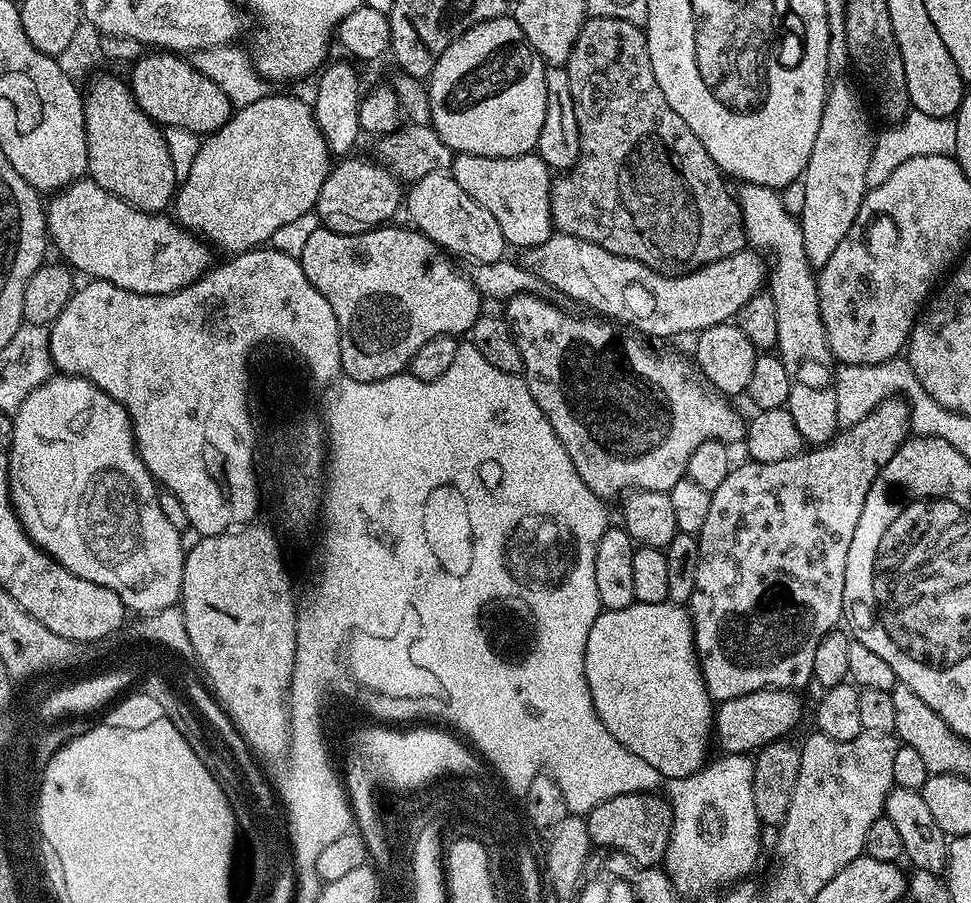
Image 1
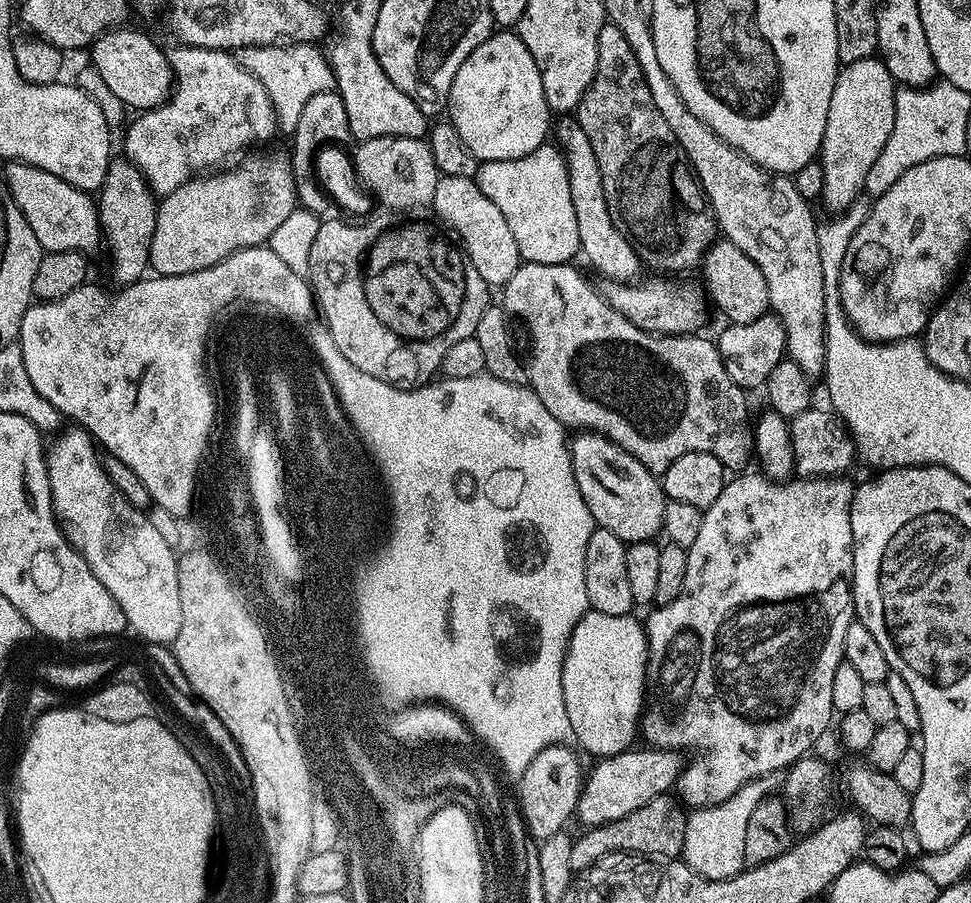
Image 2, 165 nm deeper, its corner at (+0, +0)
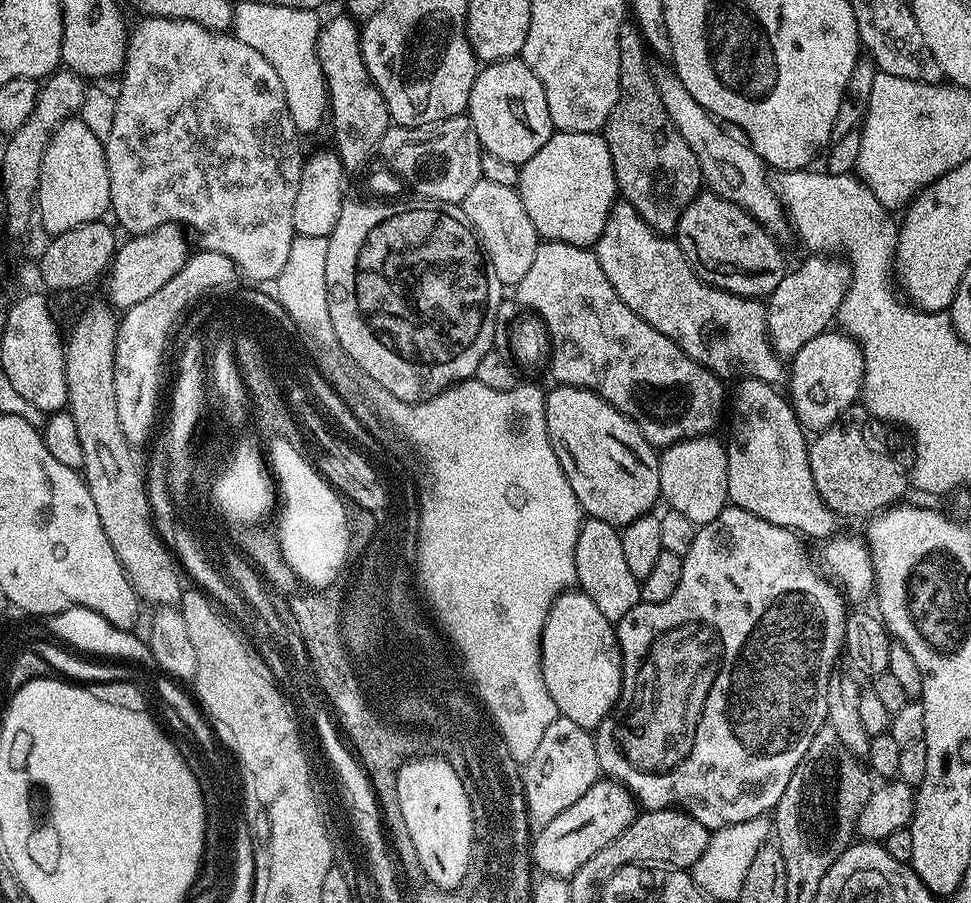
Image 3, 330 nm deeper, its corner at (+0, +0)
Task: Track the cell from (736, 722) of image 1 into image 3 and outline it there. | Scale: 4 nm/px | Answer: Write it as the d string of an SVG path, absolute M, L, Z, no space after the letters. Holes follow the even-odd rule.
M607 778L598 779L582 798L578 798L578 802L574 802L574 806L562 810L554 822L546 822L535 833L531 841L531 862L545 876L573 876L582 862L590 862L602 846L610 846L610 842L614 842L637 815L636 798L625 784Z

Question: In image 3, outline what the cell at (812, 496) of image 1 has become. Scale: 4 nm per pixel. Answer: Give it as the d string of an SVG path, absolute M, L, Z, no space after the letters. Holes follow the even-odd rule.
M726 506L718 518L697 527L694 543L683 556L682 579L678 581L678 590L674 590L666 602L636 604L634 610L630 610L630 614L626 614L626 618L615 625L624 663L624 677L614 714L607 716L594 729L594 735L601 773L607 779L625 784L641 809L675 806L698 818L702 826L715 830L771 813L782 798L786 782L790 782L790 774L794 774L798 762L802 762L802 754L810 750L814 734L825 727L828 718L826 684L830 682L833 672L837 671L836 659L842 656L844 627L850 611L843 591L817 567L814 560L812 565L811 558L804 553L803 543L805 541L790 528L774 526L774 522L766 522L750 514L750 510Z

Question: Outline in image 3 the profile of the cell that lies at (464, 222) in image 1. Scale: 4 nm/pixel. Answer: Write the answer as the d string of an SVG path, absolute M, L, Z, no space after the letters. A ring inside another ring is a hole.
M482 178L470 189L470 194L466 194L462 207L466 218L470 218L472 229L480 240L481 248L484 249L491 275L504 286L519 284L522 278L526 278L526 270L530 270L534 262L534 254L542 243L541 236L534 230L534 222L530 222L530 214L526 214L526 206L522 202L519 191L510 186L501 186L499 182L490 182Z

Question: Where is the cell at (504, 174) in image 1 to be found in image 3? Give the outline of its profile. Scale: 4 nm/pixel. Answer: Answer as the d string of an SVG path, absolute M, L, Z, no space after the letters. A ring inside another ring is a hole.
M557 132L530 158L520 165L518 191L534 222L534 230L544 240L566 242L570 246L592 248L598 242L606 226L606 218L618 199L618 189L614 178L614 162L610 162L610 150L600 132Z

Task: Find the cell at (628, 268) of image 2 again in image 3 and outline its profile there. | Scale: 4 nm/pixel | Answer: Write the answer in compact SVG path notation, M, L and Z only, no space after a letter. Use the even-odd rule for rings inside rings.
M620 198L613 204L594 251L598 266L602 266L602 274L610 278L610 286L614 286L618 298L622 298L622 302L626 302L626 306L630 306L638 318L650 322L658 334L666 334L666 338L673 340L694 362L721 378L736 376L777 386L785 383L785 361L776 355L772 343L768 341L765 305L759 299L735 296L700 280L675 239L653 232L651 226L638 214L638 210L630 206L630 202Z

